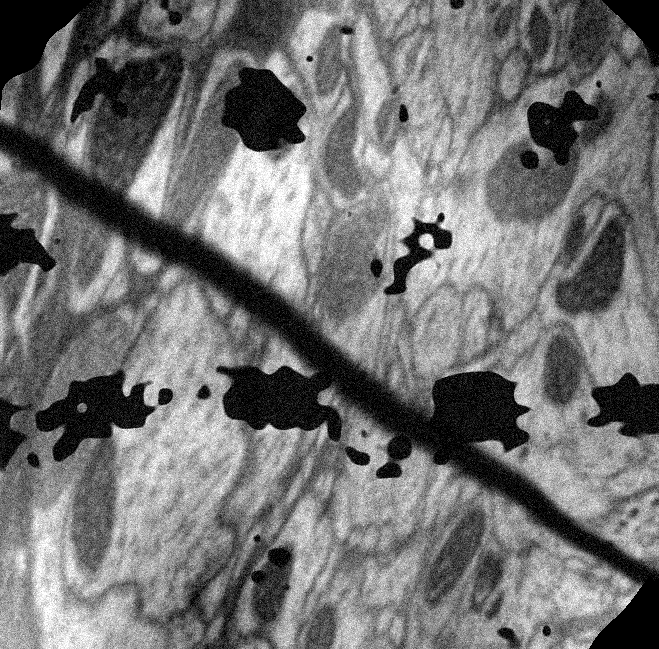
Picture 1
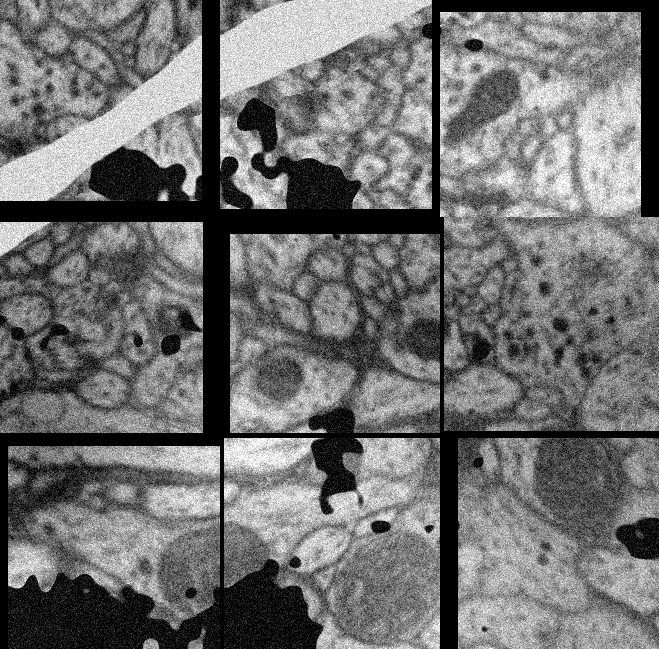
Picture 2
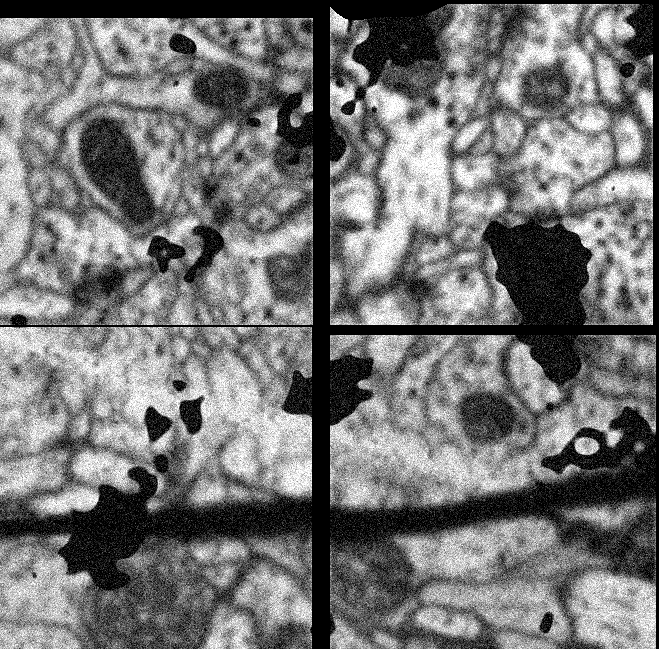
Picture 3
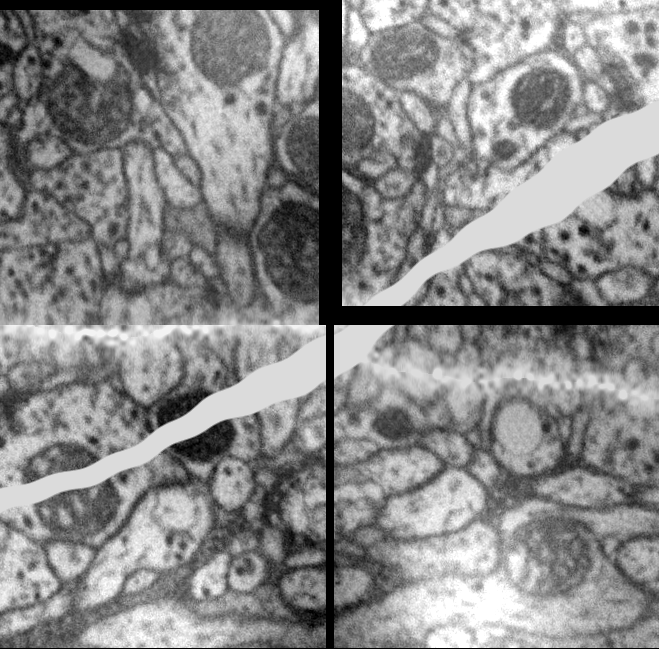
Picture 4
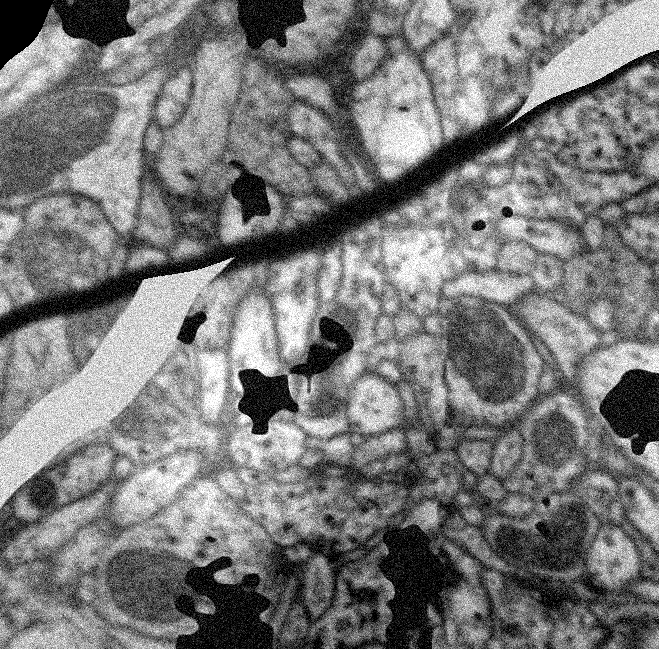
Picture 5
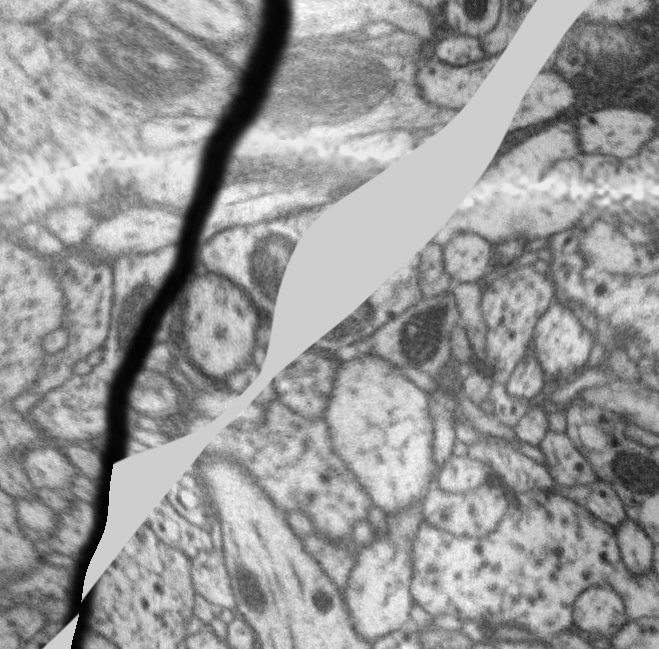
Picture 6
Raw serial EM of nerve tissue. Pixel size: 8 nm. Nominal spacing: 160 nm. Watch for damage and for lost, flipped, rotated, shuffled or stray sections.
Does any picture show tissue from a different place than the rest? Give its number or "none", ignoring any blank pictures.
1

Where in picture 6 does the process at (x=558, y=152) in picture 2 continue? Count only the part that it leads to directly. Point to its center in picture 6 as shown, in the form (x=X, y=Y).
(x=34, y=516)

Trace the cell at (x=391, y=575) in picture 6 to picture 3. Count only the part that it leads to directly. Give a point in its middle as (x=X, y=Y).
(x=338, y=100)

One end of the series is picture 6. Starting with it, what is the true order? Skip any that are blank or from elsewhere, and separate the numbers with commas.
6, 2, 3, 4, 5

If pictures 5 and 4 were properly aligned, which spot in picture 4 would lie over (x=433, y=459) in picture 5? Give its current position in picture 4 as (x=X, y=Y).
(x=412, y=239)

